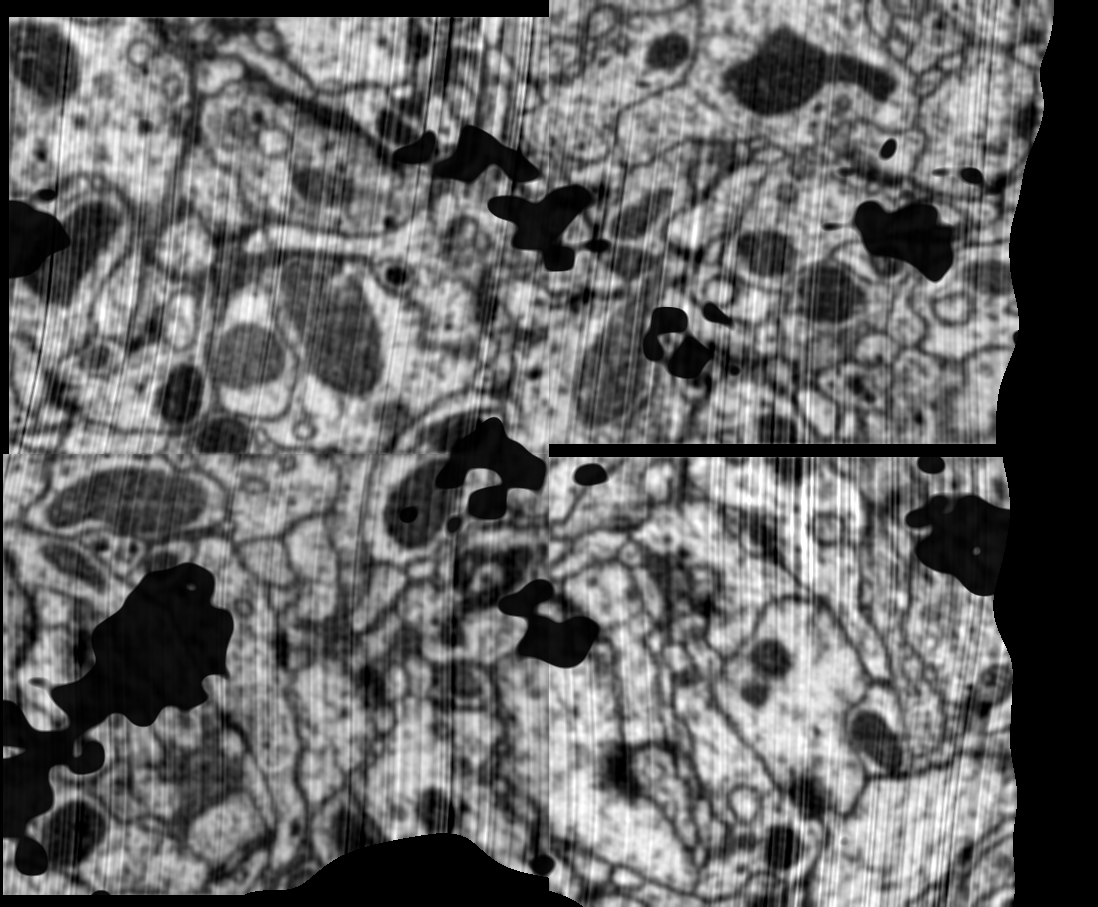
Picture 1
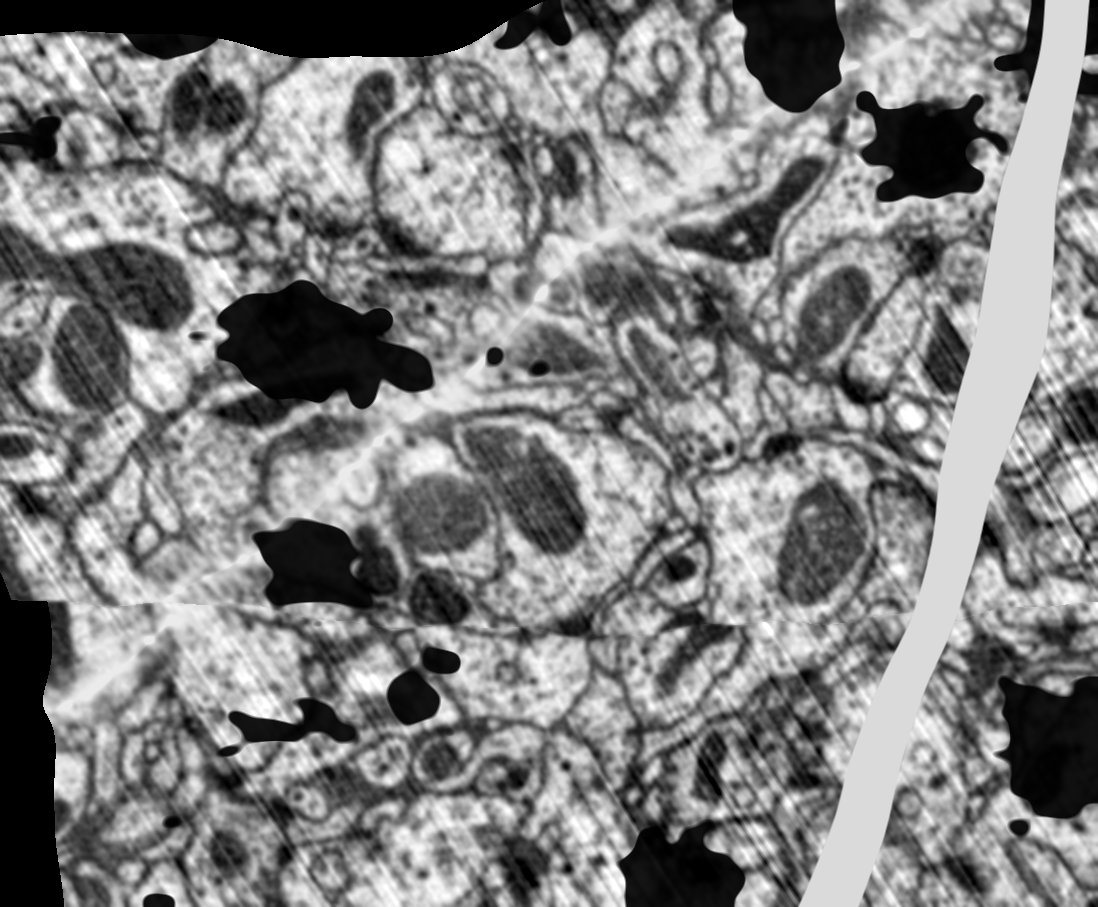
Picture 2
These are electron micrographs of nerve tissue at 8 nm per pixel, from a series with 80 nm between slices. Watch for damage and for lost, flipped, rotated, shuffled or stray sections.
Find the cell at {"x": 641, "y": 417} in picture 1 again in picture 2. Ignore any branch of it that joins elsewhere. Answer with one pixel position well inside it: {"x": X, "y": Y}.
{"x": 904, "y": 532}

